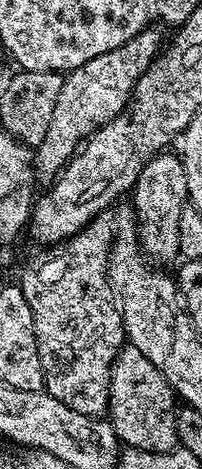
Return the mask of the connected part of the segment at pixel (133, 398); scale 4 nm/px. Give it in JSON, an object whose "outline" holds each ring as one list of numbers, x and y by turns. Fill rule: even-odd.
{"outline":[[126,344,118,353,109,389,111,429,126,441,126,446,151,453,168,453,178,448,177,417,173,414,174,386,159,366,145,358,133,344]]}

